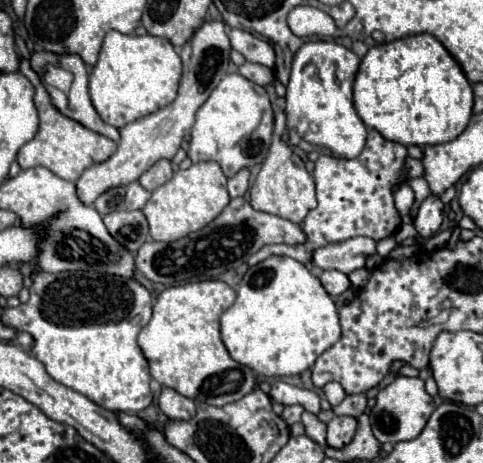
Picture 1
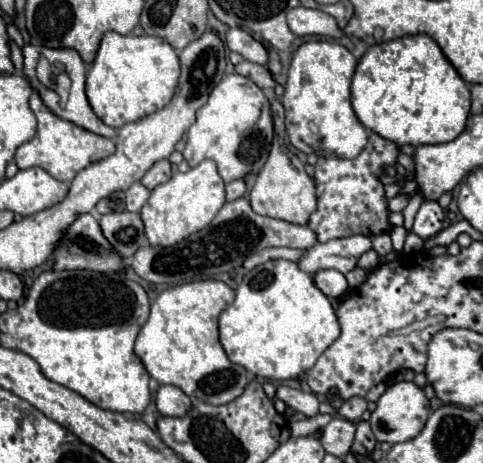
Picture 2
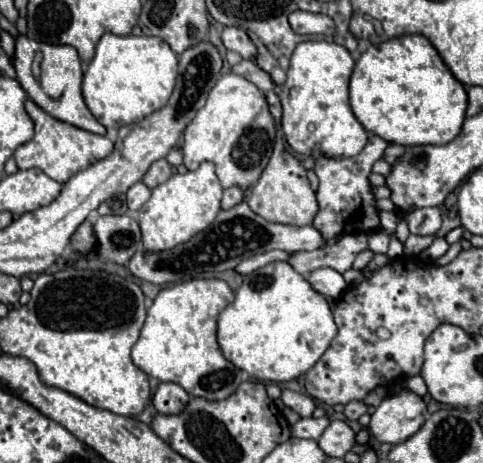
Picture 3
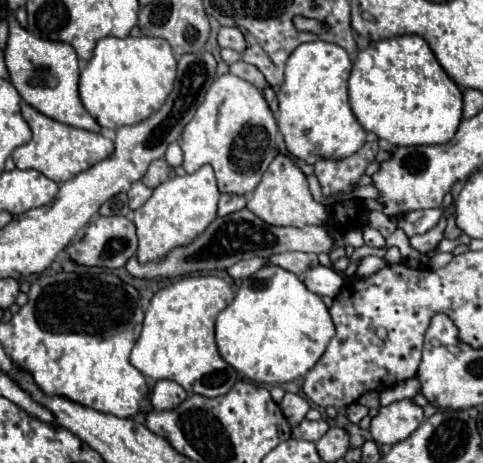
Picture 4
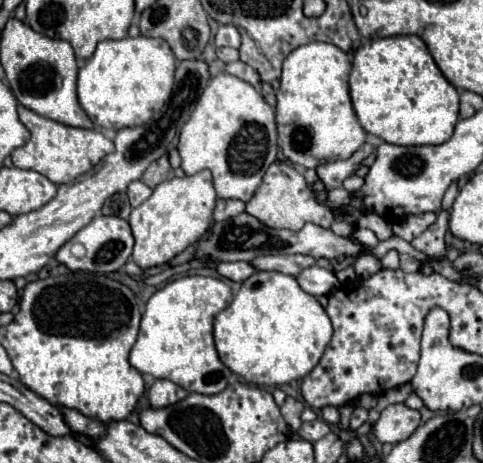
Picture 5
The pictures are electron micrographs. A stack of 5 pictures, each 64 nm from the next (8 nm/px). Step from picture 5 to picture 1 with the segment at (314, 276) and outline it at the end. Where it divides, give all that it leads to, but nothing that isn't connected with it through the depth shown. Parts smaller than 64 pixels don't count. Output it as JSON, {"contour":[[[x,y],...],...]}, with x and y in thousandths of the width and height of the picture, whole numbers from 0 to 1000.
{"contour":[[[671,583],[658,605],[663,605],[663,613],[671,618],[671,626],[675,626],[687,644],[700,644],[708,631],[716,631],[716,626],[725,622],[720,596],[708,592],[708,587],[700,587],[700,583]]]}

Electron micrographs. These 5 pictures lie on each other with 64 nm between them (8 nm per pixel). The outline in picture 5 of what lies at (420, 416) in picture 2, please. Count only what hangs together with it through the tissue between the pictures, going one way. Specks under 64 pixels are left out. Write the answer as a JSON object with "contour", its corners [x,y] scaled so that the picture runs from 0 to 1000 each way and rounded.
{"contour":[[[807,873],[791,886],[783,911],[770,924],[770,937],[783,946],[783,955],[807,955],[824,959],[828,950],[841,950],[853,942],[853,933],[870,920],[870,890],[841,881],[836,873]]]}

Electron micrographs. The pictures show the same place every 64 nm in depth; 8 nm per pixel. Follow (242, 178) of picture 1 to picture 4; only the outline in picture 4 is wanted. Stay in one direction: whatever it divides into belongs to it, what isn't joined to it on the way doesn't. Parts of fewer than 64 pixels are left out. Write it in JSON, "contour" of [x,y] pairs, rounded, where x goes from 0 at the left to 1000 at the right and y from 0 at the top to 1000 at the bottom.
{"contour":[[[460,419],[455,436],[451,436],[451,467],[472,467],[472,462],[484,462],[484,458],[497,458],[505,445],[509,445],[505,423]]]}

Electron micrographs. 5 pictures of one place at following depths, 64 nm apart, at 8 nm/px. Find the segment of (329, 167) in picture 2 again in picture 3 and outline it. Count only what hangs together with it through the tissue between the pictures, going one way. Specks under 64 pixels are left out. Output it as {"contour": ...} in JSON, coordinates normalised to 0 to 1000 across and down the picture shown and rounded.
{"contour":[[[766,294],[762,311],[741,337],[729,341],[658,341],[650,371],[663,389],[663,406],[654,415],[663,458],[650,471],[650,492],[667,501],[675,518],[696,510],[741,501],[741,497],[778,497],[783,492],[783,454],[774,449],[774,423],[766,419],[762,376],[778,346],[791,341],[799,307],[787,294]]]}

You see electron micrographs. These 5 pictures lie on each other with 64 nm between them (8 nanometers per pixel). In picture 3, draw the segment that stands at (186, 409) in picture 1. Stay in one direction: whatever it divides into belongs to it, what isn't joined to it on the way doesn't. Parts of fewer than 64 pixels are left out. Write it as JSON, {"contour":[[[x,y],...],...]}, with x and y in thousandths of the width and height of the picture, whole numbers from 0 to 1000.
{"contour":[[[331,825],[315,855],[315,873],[331,894],[364,894],[381,873],[389,873],[393,855],[381,847],[377,834],[360,825]]]}

